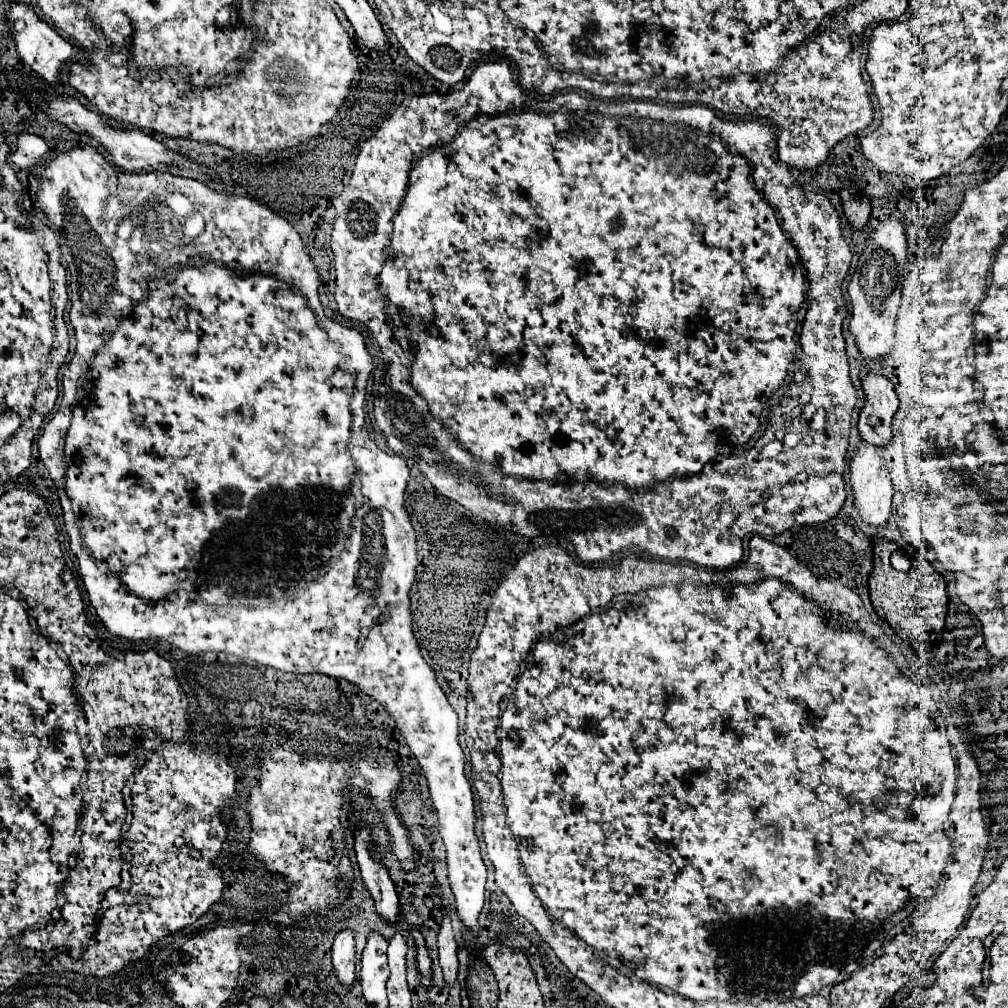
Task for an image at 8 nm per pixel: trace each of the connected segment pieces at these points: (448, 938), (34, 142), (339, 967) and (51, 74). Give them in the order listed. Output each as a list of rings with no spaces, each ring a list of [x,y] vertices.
[[[443,914],[441,932],[439,932],[439,964],[443,968],[443,978],[447,986],[453,986],[457,980],[457,944],[453,938],[449,916]]]
[[[21,132],[17,136],[17,148],[11,152],[11,160],[19,168],[33,168],[45,160],[47,152],[49,152],[49,148],[43,138],[39,138],[37,134]]]
[[[343,930],[337,934],[333,942],[333,968],[337,974],[337,980],[351,988],[355,982],[355,940],[351,930]]]
[[[11,2],[11,10],[7,12],[7,22],[13,24],[13,20],[25,20],[25,30],[23,32],[15,32],[11,30],[11,36],[15,40],[15,46],[17,46],[17,52],[19,52],[19,58],[29,64],[37,74],[41,74],[49,84],[59,84],[59,74],[61,74],[61,66],[69,60],[83,60],[83,52],[77,50],[73,44],[69,44],[67,40],[63,40],[47,22],[43,22],[31,6],[27,4],[21,4],[21,2]]]

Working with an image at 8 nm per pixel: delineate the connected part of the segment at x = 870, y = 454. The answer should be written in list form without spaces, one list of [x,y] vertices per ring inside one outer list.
[[[861,442],[861,448],[857,450],[851,462],[851,490],[853,490],[855,508],[863,522],[871,526],[883,526],[889,520],[891,496],[893,496],[891,480],[889,480],[881,450],[875,450],[875,446],[867,446],[867,442]]]

